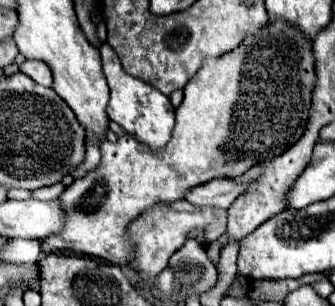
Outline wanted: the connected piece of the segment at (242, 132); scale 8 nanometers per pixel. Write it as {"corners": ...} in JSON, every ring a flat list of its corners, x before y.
{"corners":[[279,18,265,24,261,30,247,34,237,50,231,50,221,58,209,58,209,62,205,62,205,66,201,66,197,72,197,78,185,86,185,98,177,108,175,130,165,148,155,152,149,146,141,146,141,142,129,134,121,134,117,142,101,142,99,166,87,172,83,178,73,180,59,196,59,202,65,206,67,214,65,230,61,230,61,234,49,234,49,238,41,238,41,250,73,252,125,266,133,252,133,246,125,236,127,224,145,210,151,210,159,202,181,200,187,190,213,178,241,176,249,168,261,164,267,158,279,156,289,146,293,146,305,132,315,82,317,74,313,62,313,42,305,38,301,30,295,30,295,26,289,26]]}

